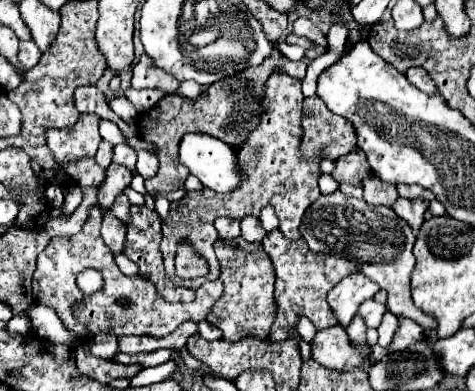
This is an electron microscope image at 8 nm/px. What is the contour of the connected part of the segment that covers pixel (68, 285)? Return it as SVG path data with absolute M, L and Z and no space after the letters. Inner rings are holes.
M95 204L89 208L89 218L83 226L83 230L75 236L67 238L51 238L49 246L37 256L37 270L35 270L35 300L51 306L59 318L65 322L67 328L75 330L79 334L79 342L89 342L101 332L111 332L115 336L123 334L147 334L147 336L169 336L179 324L187 320L205 320L207 310L217 302L217 298L223 292L223 286L219 280L205 282L195 292L195 300L189 304L169 304L165 302L157 290L153 288L153 282L147 278L141 278L141 274L125 276L119 272L111 250L105 246L99 228L103 220L103 210ZM85 268L97 268L103 274L105 286L103 290L95 292L93 296L81 294L81 290L75 284L75 276ZM127 298L131 304L129 308L119 306L119 300Z

